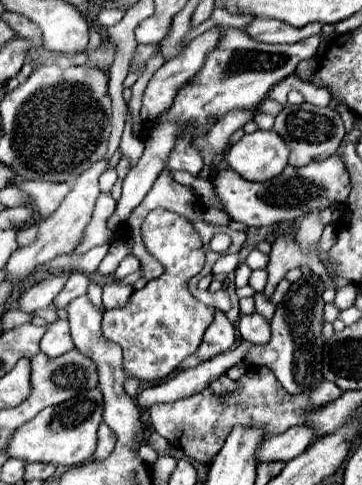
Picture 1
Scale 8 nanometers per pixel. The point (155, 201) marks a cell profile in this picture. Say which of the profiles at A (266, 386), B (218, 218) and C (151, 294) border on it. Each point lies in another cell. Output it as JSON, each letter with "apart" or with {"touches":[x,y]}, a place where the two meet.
{"A":"apart","B":{"touches":[211,222]},"C":{"touches":[154,256]}}

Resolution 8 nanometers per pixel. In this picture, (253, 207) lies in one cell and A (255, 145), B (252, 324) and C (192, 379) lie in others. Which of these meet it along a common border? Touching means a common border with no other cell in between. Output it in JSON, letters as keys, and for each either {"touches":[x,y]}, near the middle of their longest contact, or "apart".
{"A":{"touches":[256,181]},"B":"apart","C":"apart"}

